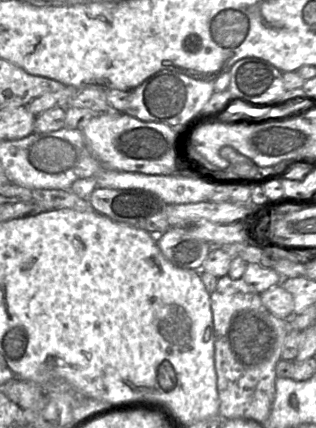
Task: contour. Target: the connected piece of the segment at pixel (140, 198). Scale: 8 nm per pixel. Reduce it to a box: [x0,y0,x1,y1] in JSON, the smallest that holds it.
[88,187,170,236]

